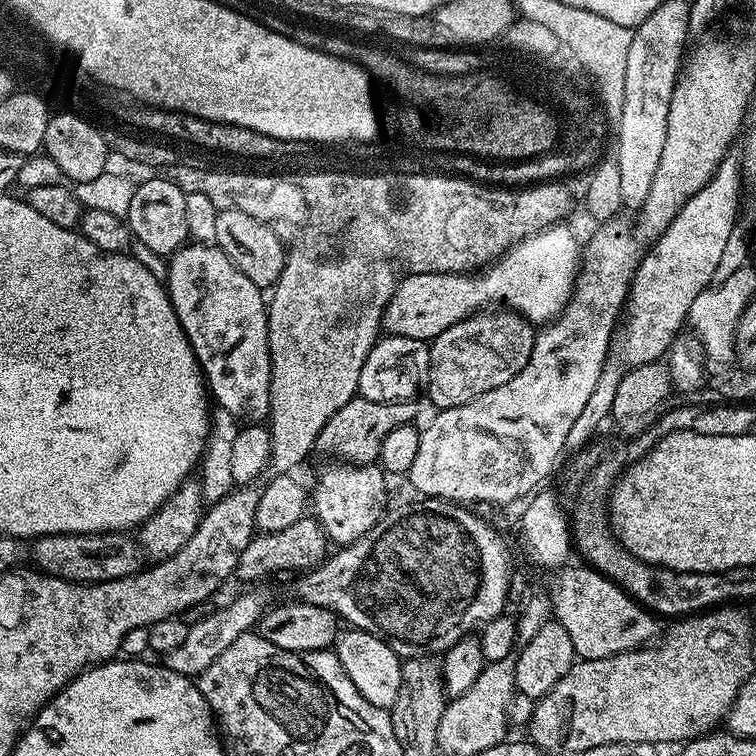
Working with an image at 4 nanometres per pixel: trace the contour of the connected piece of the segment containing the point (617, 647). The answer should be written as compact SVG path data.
M587 566L570 567L553 575L557 576L552 580L550 591L551 615L570 634L579 659L607 660L619 652L633 652L635 648L645 647L657 635L657 617L637 604L613 580Z

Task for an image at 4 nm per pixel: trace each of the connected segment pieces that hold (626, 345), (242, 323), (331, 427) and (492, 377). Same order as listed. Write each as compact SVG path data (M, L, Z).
M734 152L728 153L719 164L710 182L683 204L679 214L668 224L667 230L649 247L643 259L640 260L629 283L629 296L626 300L624 318L626 322L624 324L623 321L619 330L613 335L607 362L604 364L602 374L598 376L594 393L590 394L585 409L570 428L572 436L580 436L580 442L585 445L589 444L597 435L598 426L611 417L617 382L624 375L626 368L659 361L671 349L674 342L672 340L678 330L685 325L694 298L713 283L713 274L718 268L719 259L722 258L723 248L729 242L730 234L736 231L741 182L744 182L741 157Z
M189 242L167 261L166 291L200 364L211 399L215 403L217 400L216 404L237 421L267 421L272 411L272 359L268 353L268 309L262 289L250 282L215 243Z
M356 395L346 406L342 406L322 426L316 439L315 451L324 456L337 456L337 461L347 462L352 466L371 464L379 461L382 442L390 430L403 424L411 424L417 418L415 403L387 404L386 402L370 402Z
M481 310L468 316L462 322L442 330L431 341L428 353L430 354L430 366L426 381L426 393L432 399L433 409L453 408L462 406L478 394L486 390L494 390L494 386L502 386L502 382L510 382L514 374L526 366L526 362L532 353L532 347L536 341L536 332L533 325L518 312L511 310Z

